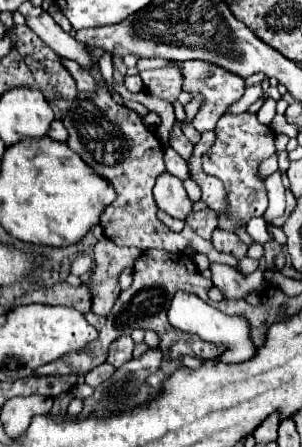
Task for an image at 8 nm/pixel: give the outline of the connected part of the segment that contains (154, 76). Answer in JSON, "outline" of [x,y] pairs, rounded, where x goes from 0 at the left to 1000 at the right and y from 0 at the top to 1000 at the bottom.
{"outline":[[[560,143],[526,157],[487,157],[460,166],[474,174],[480,201],[520,219],[579,228],[599,206],[599,166],[579,143]]]}

